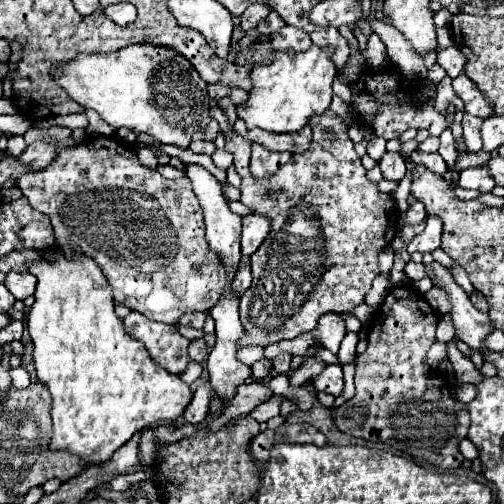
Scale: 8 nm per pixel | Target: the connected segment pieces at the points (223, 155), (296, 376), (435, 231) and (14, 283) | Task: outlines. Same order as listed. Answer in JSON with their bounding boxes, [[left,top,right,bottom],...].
[[211,150,233,170],[290,357,326,387],[407,216,443,254],[5,272,35,300]]

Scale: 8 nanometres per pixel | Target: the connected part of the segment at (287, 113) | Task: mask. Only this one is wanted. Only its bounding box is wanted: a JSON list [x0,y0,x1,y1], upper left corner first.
[237,44,337,132]

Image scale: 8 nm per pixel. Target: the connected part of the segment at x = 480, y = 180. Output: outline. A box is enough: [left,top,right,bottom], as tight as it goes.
[459,166,495,192]

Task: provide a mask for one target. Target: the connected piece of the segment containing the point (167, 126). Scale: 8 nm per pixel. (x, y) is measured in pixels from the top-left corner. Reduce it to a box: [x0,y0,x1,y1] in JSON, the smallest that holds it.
[53,44,209,148]

